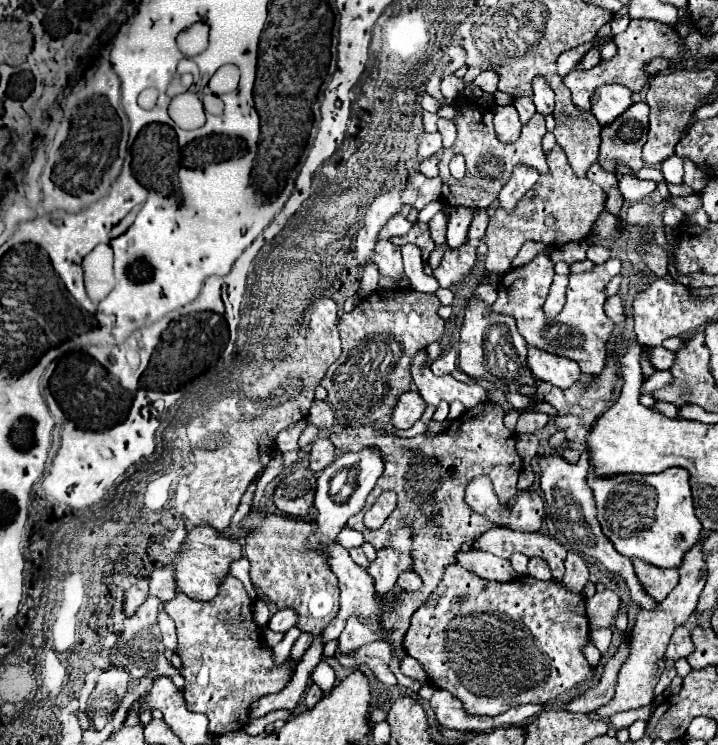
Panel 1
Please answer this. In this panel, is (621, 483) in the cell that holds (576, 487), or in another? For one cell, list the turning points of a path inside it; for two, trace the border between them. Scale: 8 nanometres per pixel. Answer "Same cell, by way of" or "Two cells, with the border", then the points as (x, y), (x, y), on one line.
Two cells, with the border (592, 466), (587, 475), (587, 483), (592, 489), (595, 498), (597, 519), (602, 532), (622, 556), (631, 559)

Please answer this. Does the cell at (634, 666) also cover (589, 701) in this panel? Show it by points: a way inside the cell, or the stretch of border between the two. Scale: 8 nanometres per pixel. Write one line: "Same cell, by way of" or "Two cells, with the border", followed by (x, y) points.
Two cells, with the border (595, 712), (598, 708), (609, 704), (609, 701), (612, 701), (616, 695), (616, 684), (620, 668), (630, 655), (630, 633)

